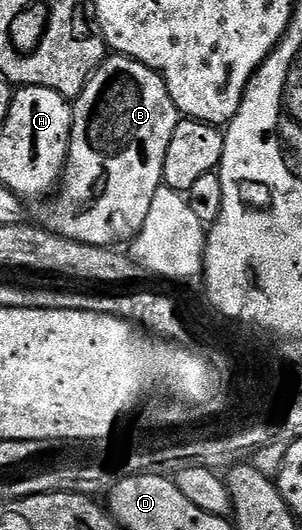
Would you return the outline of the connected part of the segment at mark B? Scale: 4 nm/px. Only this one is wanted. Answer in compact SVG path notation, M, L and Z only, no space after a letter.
M109 55L100 65L100 69L90 77L88 85L82 90L82 94L75 97L72 110L72 137L68 143L68 160L64 164L64 175L54 196L56 201L53 202L52 209L48 212L47 230L55 232L58 236L65 236L68 240L77 240L82 244L102 248L124 246L135 240L136 235L140 233L146 222L146 214L150 214L150 202L154 202L154 194L163 185L166 150L170 150L170 138L174 138L174 130L180 125L181 119L180 111L174 106L174 102L164 85L164 80L157 72L150 70L142 62L130 59L129 56Z

